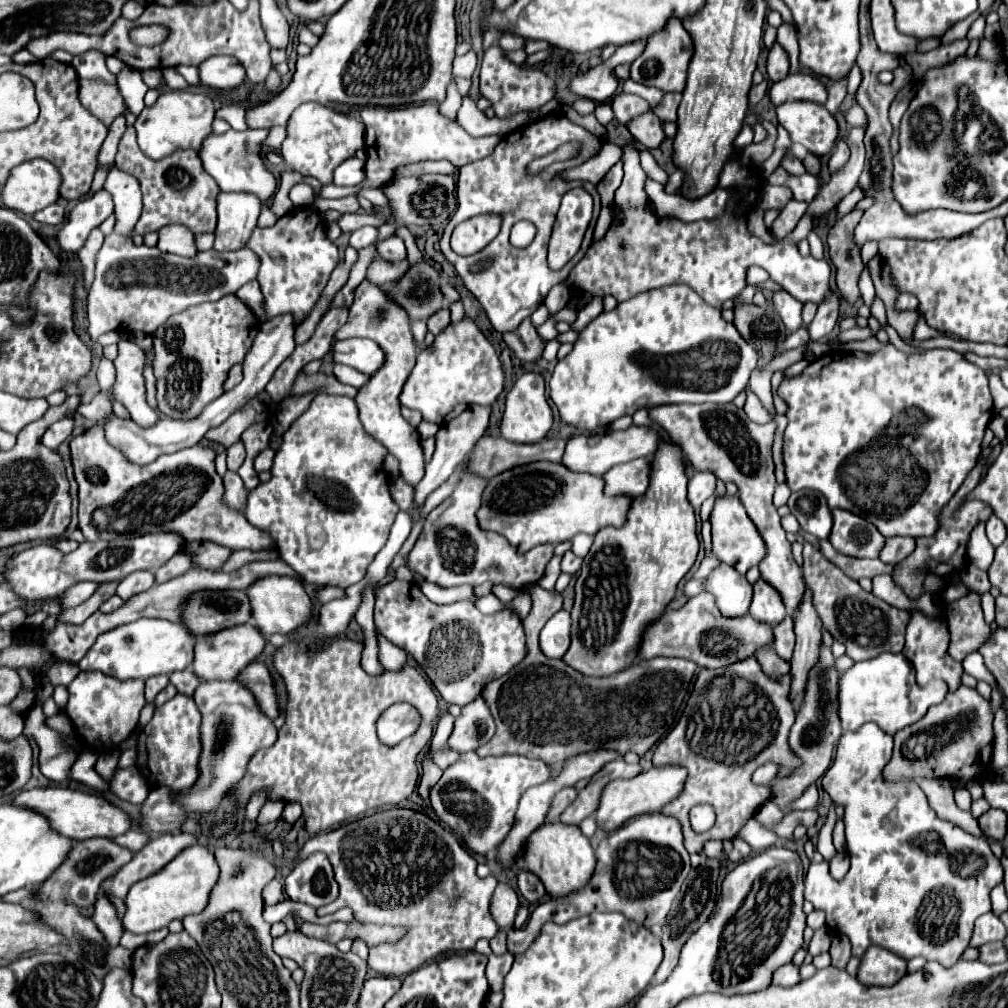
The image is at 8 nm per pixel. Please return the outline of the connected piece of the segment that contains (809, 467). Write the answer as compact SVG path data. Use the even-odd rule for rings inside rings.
M892 342L884 344L880 350L864 352L864 356L854 354L824 354L810 362L802 374L794 378L784 378L776 390L776 394L786 402L786 418L788 426L784 430L784 466L786 466L786 482L790 490L818 490L826 496L830 508L842 508L852 514L860 514L870 518L868 522L878 528L882 536L932 536L938 528L938 512L940 508L954 496L960 488L962 480L968 476L970 468L974 468L976 458L982 450L982 438L986 426L992 418L992 396L988 390L988 378L982 368L968 362L962 354L954 350L934 348L920 354L906 354L898 350ZM908 410L920 410L922 420L914 420L914 432L918 442L922 442L922 468L928 474L928 484L920 494L920 504L912 504L898 518L874 518L864 508L856 506L848 496L844 486L840 484L838 470L840 464L854 454L858 448L868 446L872 442L880 442L882 430L894 416L906 414Z

